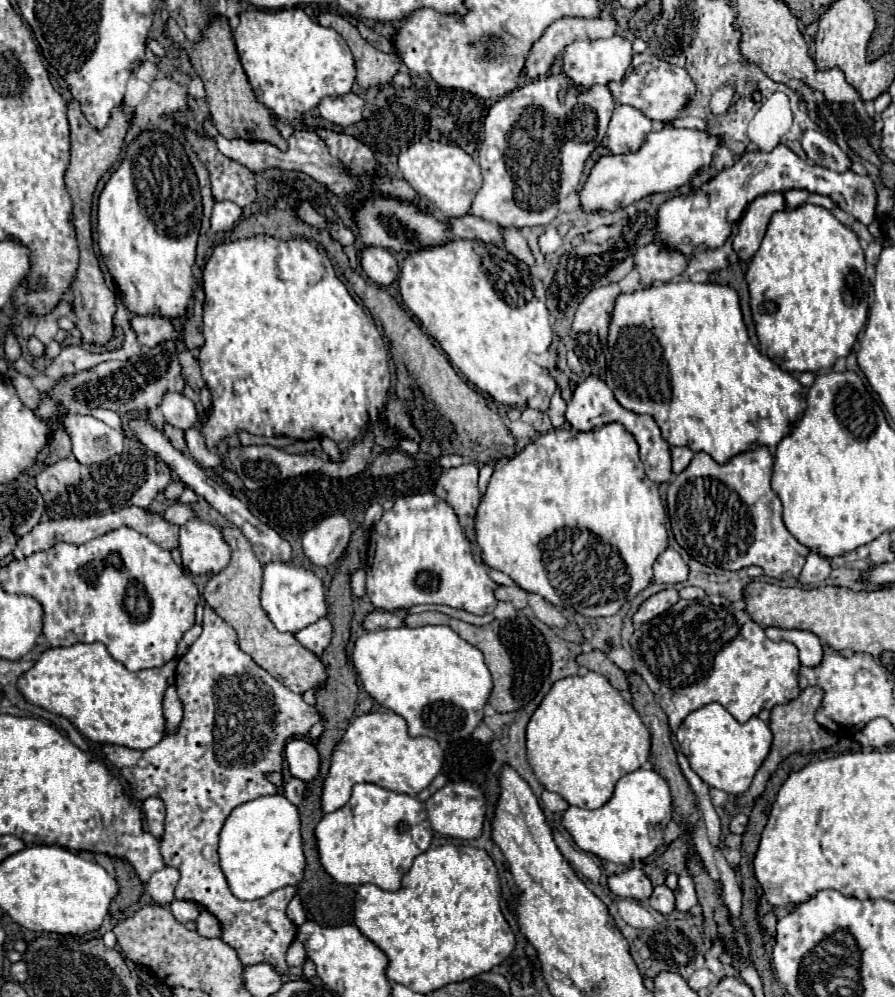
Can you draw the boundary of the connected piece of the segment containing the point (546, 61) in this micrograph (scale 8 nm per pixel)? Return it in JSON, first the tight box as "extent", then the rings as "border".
{"extent":[524,18,616,78],"border":[[[560,18],[548,26],[542,38],[532,46],[526,58],[524,74],[530,78],[538,78],[550,70],[556,56],[562,54],[564,46],[574,40],[594,40],[608,38],[616,32],[616,18]]]}

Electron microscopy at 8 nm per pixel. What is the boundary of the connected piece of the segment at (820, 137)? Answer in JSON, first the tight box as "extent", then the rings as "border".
{"extent":[802,130,852,172],"border":[[[816,130],[804,132],[802,148],[808,154],[808,160],[812,160],[818,166],[830,168],[834,172],[846,172],[852,166],[852,160],[838,148],[838,144],[832,142],[822,132]]]}

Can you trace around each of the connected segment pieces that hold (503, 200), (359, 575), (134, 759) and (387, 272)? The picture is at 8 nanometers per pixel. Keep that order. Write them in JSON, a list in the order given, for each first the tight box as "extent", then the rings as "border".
[{"extent":[472,74,616,230],"border":[[[550,74],[546,78],[524,84],[522,88],[516,88],[490,108],[484,120],[484,142],[478,148],[478,162],[482,168],[484,184],[472,202],[472,216],[498,224],[502,228],[520,230],[532,226],[546,226],[556,218],[558,202],[576,190],[584,172],[586,158],[606,136],[616,102],[608,92],[608,86],[596,84],[588,90],[580,90],[580,94],[576,94],[576,88],[572,88],[566,96],[566,102],[560,104],[556,94],[560,86],[566,84],[568,80],[562,74]]]},{"extent":[352,568,366,598],"border":[[[360,568],[360,570],[356,570],[356,572],[352,574],[352,592],[354,592],[356,598],[362,598],[362,596],[366,594],[366,590],[364,590],[364,580],[366,580],[364,568]]]},{"extent":[104,608,320,974],"border":[[[212,608],[204,610],[204,630],[200,638],[188,648],[186,656],[176,666],[176,690],[184,704],[184,720],[174,736],[164,736],[160,744],[148,750],[132,750],[124,746],[106,744],[104,756],[122,772],[130,782],[136,798],[160,796],[166,804],[166,832],[160,844],[166,866],[180,870],[180,882],[176,886],[176,900],[190,900],[204,906],[222,924],[222,940],[230,944],[244,966],[270,964],[280,974],[288,972],[286,950],[296,938],[296,924],[286,916],[286,906],[296,894],[294,886],[284,886],[260,900],[238,900],[222,874],[218,862],[218,834],[230,812],[254,798],[276,794],[278,788],[266,778],[270,772],[282,772],[282,750],[290,738],[306,738],[310,728],[320,720],[316,706],[308,706],[302,694],[294,694],[280,680],[262,670],[248,654],[238,648],[234,628],[224,622]]]},{"extent":[362,248,400,286],"border":[[[364,248],[362,256],[362,268],[364,272],[376,282],[376,284],[382,284],[382,286],[390,286],[396,278],[398,278],[398,272],[400,272],[400,266],[396,262],[396,258],[384,250],[384,248]]]}]

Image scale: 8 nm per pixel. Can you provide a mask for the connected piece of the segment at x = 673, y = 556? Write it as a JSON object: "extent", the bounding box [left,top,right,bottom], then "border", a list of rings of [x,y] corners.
{"extent":[654,548,688,584],"border":[[[666,548],[654,564],[654,582],[656,584],[682,584],[686,580],[688,580],[686,562],[676,550]]]}

